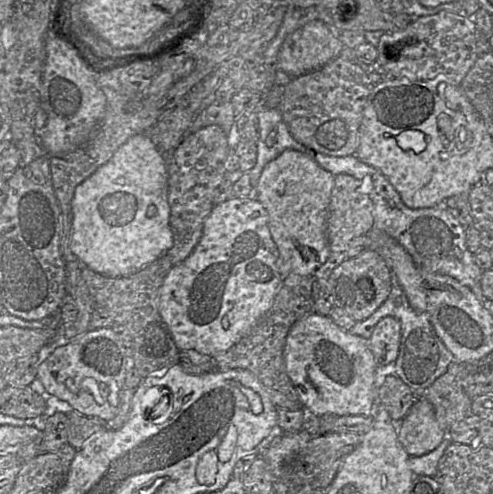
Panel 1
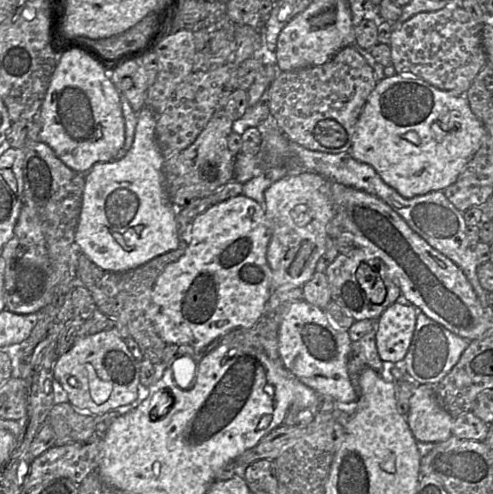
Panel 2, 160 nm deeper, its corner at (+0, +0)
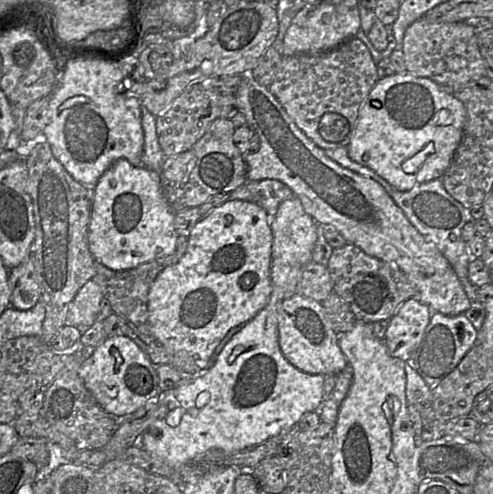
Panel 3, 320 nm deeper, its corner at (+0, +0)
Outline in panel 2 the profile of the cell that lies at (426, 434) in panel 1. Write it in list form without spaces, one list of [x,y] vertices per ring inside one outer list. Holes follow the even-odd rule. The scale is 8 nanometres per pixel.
[[[416,385],[406,421],[418,442],[436,444],[453,435],[454,418],[440,405],[435,386]]]

